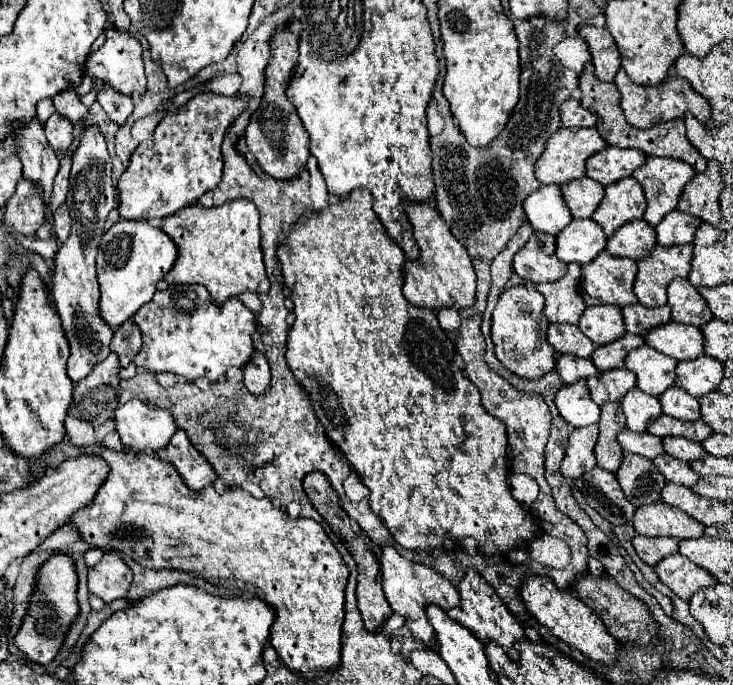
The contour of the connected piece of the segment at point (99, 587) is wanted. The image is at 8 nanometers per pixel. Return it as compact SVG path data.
M105 552L103 558L93 568L89 568L87 576L89 592L105 602L125 598L133 578L129 566L115 552Z

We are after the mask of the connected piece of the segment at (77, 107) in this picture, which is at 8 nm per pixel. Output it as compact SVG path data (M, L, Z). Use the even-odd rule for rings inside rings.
M73 88L55 95L53 104L55 104L57 112L73 122L81 120L87 114L87 108L81 104L80 97Z

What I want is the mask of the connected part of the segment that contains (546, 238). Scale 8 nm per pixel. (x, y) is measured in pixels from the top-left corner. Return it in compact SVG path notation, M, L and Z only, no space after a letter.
M533 232L527 244L515 254L513 270L525 282L555 282L559 280L567 264L555 256L555 236L545 232Z

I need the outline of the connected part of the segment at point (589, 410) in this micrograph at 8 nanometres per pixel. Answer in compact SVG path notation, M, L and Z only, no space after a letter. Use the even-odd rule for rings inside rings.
M581 378L575 384L561 386L561 390L555 396L555 406L559 414L565 418L565 422L571 424L573 428L581 428L581 426L599 422L601 410L591 400L585 378Z

